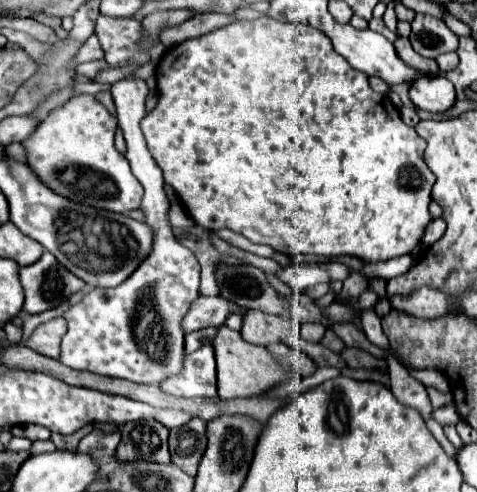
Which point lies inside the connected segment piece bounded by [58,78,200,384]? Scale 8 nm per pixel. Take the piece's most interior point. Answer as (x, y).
(134, 331)

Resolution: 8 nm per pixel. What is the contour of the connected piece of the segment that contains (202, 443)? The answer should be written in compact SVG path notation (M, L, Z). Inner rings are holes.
M194 418L184 426L170 430L172 462L186 474L196 476L200 458L206 452L206 422Z

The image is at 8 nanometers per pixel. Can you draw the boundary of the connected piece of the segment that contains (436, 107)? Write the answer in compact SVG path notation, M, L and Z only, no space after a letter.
M426 76L418 78L414 86L410 86L410 100L420 110L428 112L444 112L454 104L456 90L444 76Z

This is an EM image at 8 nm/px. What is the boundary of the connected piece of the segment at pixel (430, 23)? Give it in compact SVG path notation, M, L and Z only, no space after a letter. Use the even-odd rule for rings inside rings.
M416 14L412 22L410 42L412 48L424 58L436 58L458 48L458 36L444 24L444 20L426 14Z

